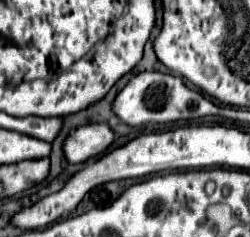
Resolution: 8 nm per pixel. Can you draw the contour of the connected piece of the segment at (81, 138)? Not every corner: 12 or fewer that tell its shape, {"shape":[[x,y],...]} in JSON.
{"shape":[[82,124],[64,140],[70,164],[104,152],[114,134],[104,124]]}

